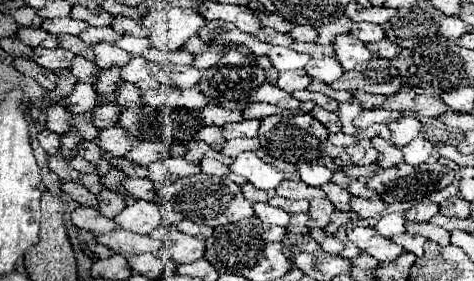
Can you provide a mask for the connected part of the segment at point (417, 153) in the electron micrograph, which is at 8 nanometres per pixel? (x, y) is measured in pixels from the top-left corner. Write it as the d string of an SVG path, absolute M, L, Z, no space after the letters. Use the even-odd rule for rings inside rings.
M417 136L413 142L409 142L407 146L401 148L403 150L403 156L405 156L405 162L411 164L411 166L419 166L423 162L427 162L427 158L437 150L437 146L421 136Z

